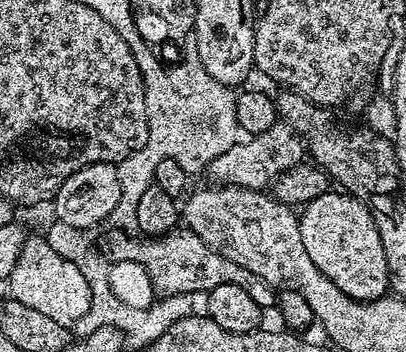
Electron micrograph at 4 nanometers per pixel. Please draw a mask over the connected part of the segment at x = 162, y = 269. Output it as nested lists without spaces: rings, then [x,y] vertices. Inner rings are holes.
[[[175,229],[167,235],[137,237],[138,239],[129,239],[122,234],[126,233],[118,233],[114,239],[113,258],[142,263],[159,296],[190,294],[194,297],[199,294],[198,291],[209,293],[216,289],[216,285],[240,285],[240,289],[244,289],[244,293],[248,293],[248,297],[252,297],[258,307],[269,309],[275,306],[275,288],[256,277],[256,273],[244,269],[244,265],[236,265],[236,261],[224,257],[224,253],[216,253],[216,249],[204,245],[204,241],[200,241],[200,237],[196,237],[196,233],[189,229]]]

